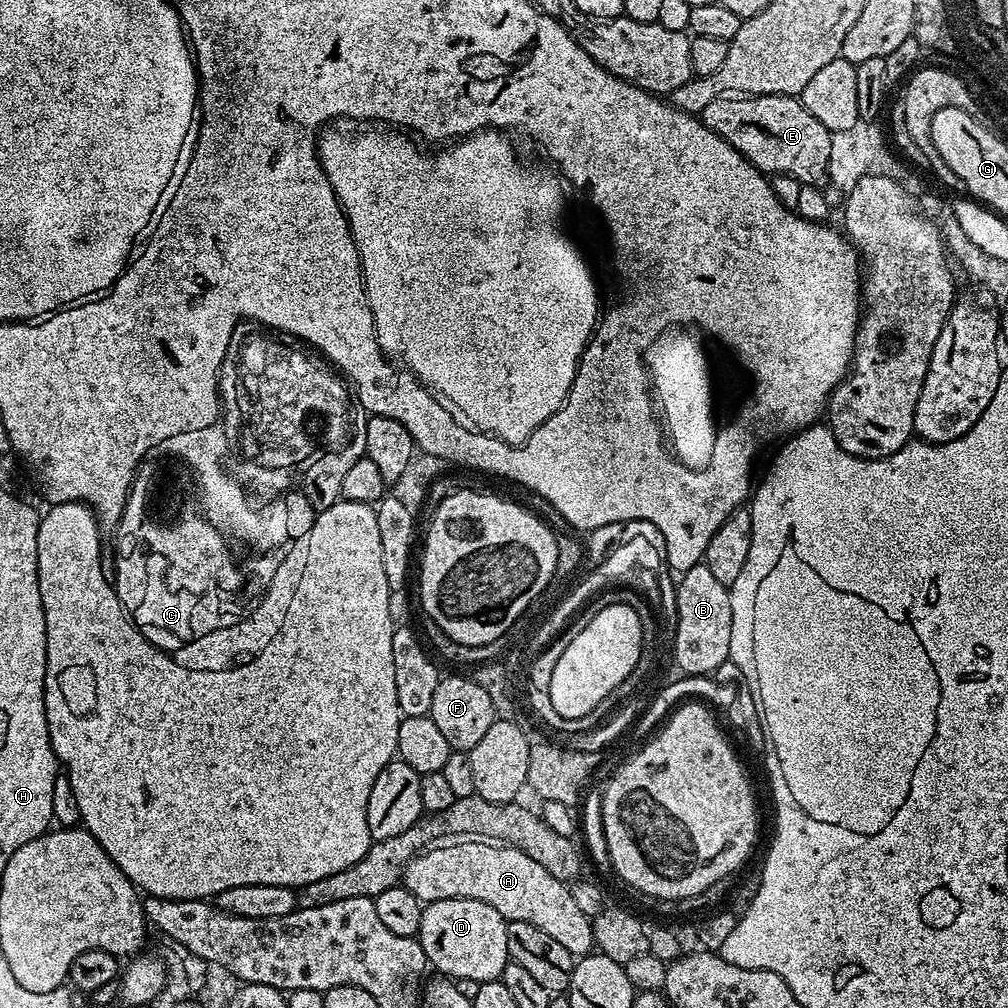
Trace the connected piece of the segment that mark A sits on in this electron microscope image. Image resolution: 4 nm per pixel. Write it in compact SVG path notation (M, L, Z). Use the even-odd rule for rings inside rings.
M460 838L455 842L444 842L439 846L429 847L404 867L402 887L410 890L410 894L414 894L422 902L433 900L486 902L486 906L494 906L494 910L498 910L498 914L502 914L507 921L521 920L530 922L530 926L538 926L538 930L550 934L550 938L555 938L560 945L566 946L566 950L570 950L570 954L577 958L589 955L594 948L592 920L578 906L578 902L574 902L571 887L565 881L554 878L554 874L550 874L546 866L534 862L530 854L503 842L489 842L484 838Z

